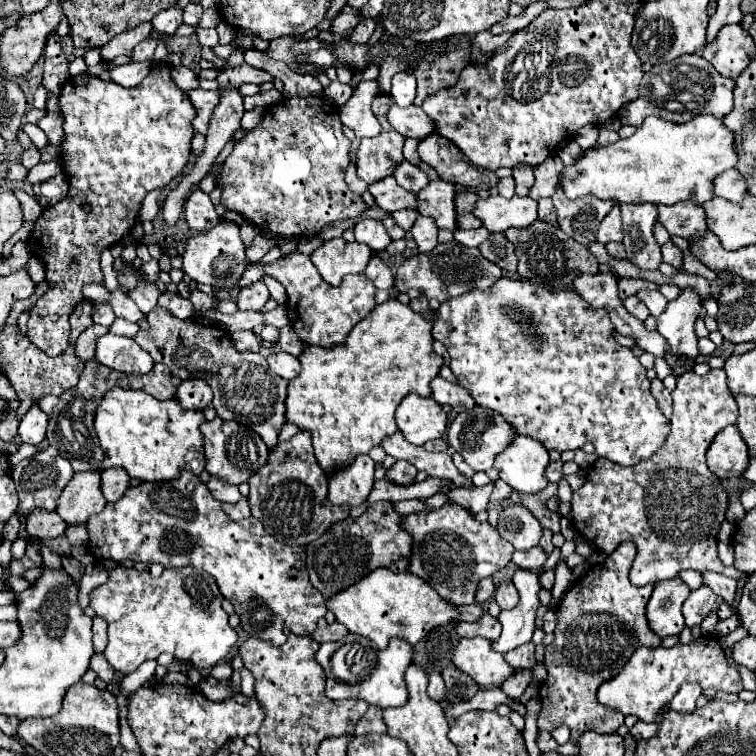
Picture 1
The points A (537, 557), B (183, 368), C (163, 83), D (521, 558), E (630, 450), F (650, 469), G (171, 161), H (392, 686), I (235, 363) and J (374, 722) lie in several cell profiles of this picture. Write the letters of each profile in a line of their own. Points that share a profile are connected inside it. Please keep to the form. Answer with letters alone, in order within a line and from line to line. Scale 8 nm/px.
A D
B I
C G
E
F
H
J

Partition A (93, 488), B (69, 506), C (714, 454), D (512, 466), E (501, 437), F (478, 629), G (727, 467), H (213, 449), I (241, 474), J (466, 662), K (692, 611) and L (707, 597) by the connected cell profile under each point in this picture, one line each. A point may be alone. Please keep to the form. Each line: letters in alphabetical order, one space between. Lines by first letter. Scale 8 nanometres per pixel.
A B
C G
D
E
F
H I
J
K L

